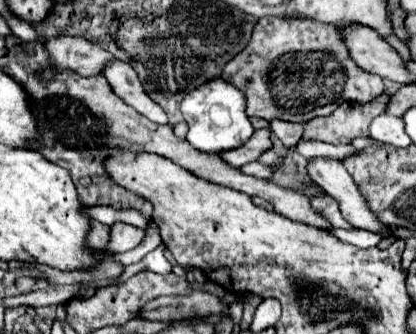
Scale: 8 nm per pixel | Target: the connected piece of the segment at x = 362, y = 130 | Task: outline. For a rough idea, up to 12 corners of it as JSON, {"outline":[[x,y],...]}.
{"outline":[[389,95],[341,103],[303,123],[303,139],[345,145],[369,137]]}

